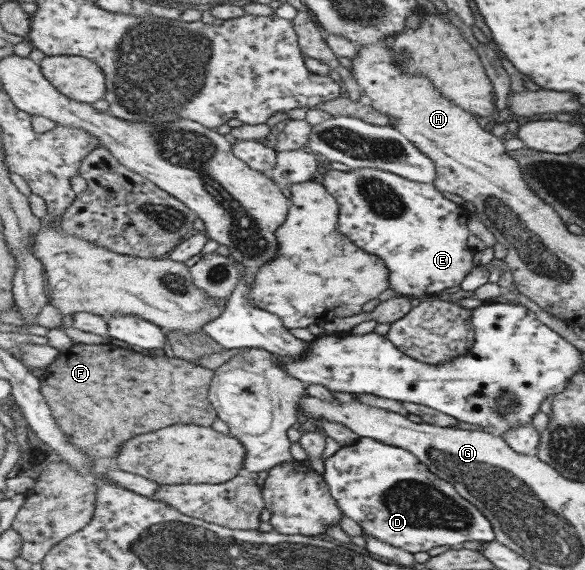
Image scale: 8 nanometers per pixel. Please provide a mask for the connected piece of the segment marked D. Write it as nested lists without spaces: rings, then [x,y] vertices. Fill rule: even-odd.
[[[361,437],[357,445],[343,447],[336,454],[325,458],[323,474],[345,516],[358,522],[366,535],[378,538],[381,542],[396,548],[418,554],[438,546],[452,548],[464,542],[490,543],[497,540],[491,519],[479,507],[464,498],[452,483],[440,479],[431,472],[412,451],[391,446],[390,443],[380,442],[374,438]]]

